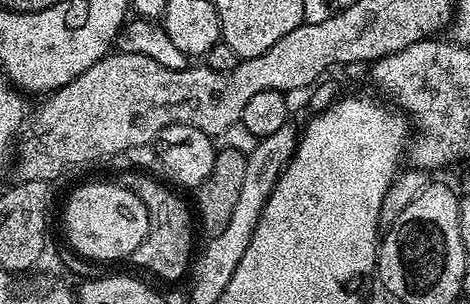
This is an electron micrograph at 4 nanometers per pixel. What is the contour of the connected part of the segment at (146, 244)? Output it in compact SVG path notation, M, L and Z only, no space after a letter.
M130 170L120 173L120 183L130 188L143 202L147 210L149 225L145 240L139 242L139 246L133 252L131 260L141 268L146 268L153 276L161 280L177 280L181 275L188 273L191 268L191 261L194 259L193 252L193 224L195 228L195 216L189 208L168 188L160 184L153 177L153 174L146 174L141 170Z

